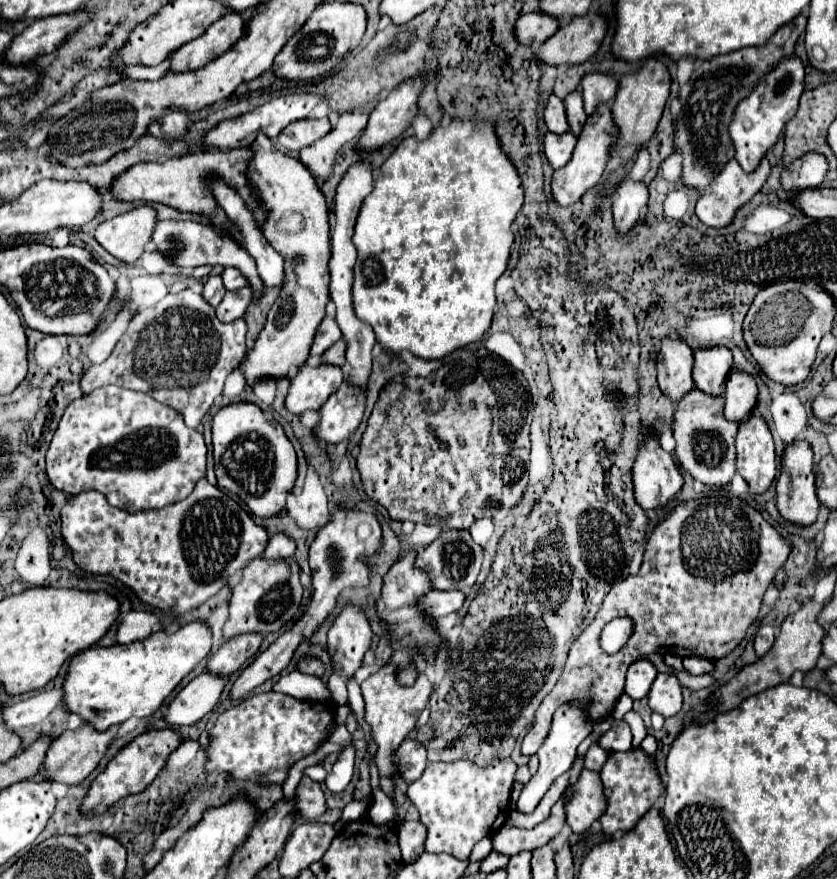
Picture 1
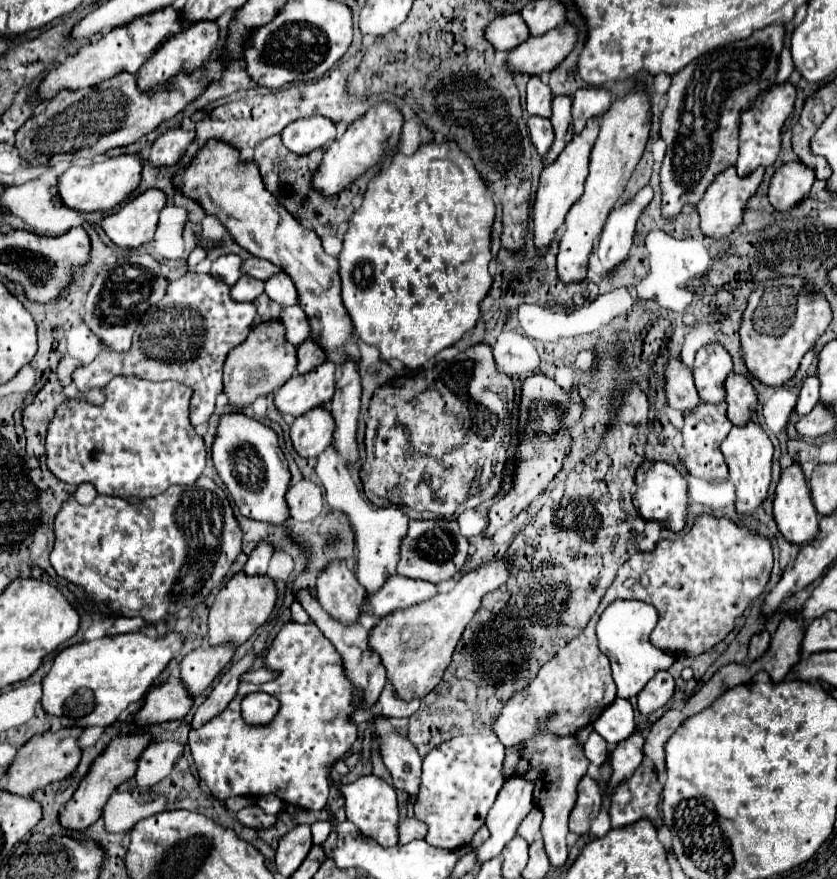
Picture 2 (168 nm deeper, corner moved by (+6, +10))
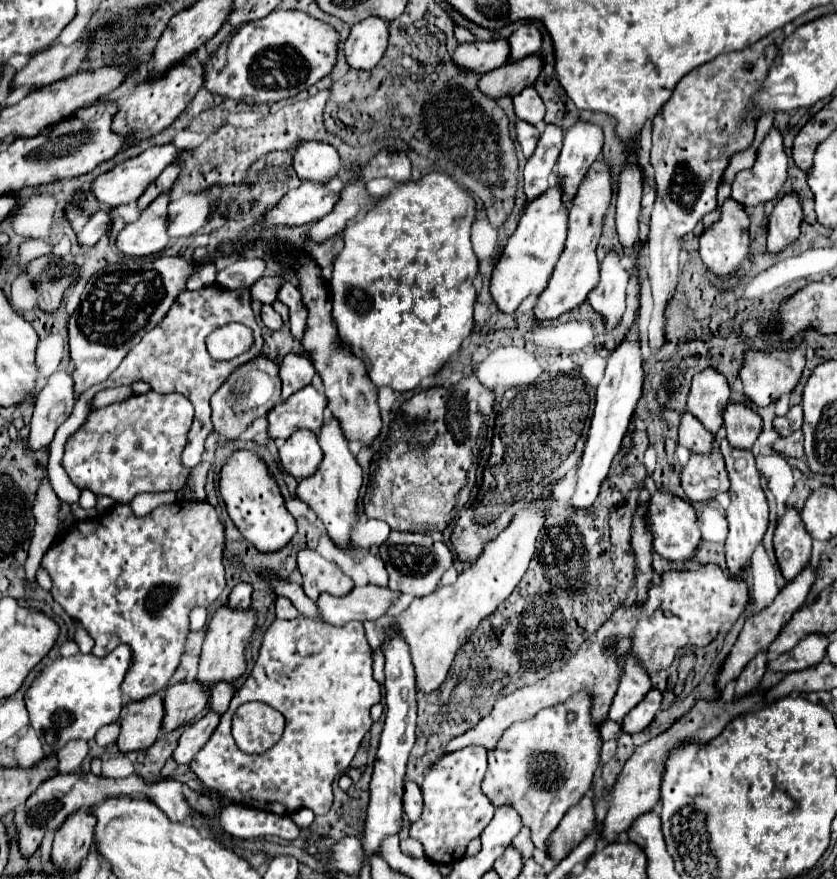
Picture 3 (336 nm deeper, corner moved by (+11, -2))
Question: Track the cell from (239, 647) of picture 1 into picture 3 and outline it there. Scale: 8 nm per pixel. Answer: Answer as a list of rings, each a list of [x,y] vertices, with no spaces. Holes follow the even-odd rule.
[[[199,681],[191,683],[175,683],[165,691],[165,723],[163,731],[173,731],[189,721],[193,721],[199,713],[205,711],[209,703],[209,687]]]

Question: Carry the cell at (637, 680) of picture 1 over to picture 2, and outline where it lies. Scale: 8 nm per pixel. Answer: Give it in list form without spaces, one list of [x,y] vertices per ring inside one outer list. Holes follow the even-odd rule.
[[[614,601],[606,613],[600,615],[600,621],[596,626],[598,646],[602,653],[610,659],[612,665],[612,677],[618,687],[618,697],[632,699],[636,697],[642,687],[658,673],[668,669],[674,663],[674,655],[654,647],[648,639],[650,631],[658,623],[658,611],[656,607],[644,603],[644,601]]]

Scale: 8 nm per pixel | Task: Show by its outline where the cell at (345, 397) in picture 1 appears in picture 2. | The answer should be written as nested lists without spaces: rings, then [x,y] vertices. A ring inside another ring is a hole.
[[[316,407],[306,415],[294,419],[290,427],[290,439],[296,453],[304,459],[318,457],[326,447],[330,447],[330,435],[334,433],[334,419],[324,407]]]

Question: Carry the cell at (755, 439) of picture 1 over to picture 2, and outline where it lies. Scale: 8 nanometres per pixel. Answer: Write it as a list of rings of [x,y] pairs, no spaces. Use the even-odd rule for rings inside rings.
[[[750,421],[746,427],[732,427],[726,441],[722,443],[722,453],[730,469],[730,481],[736,487],[736,511],[746,517],[752,515],[766,499],[770,487],[770,467],[772,467],[772,443],[762,427]]]

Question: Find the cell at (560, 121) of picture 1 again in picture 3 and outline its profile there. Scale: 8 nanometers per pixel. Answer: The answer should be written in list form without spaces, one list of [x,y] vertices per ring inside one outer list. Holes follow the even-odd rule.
[[[527,87],[519,95],[515,95],[513,105],[515,105],[515,113],[517,113],[519,119],[523,119],[531,125],[541,125],[543,123],[545,105],[543,105],[539,93],[535,91],[535,87]]]

